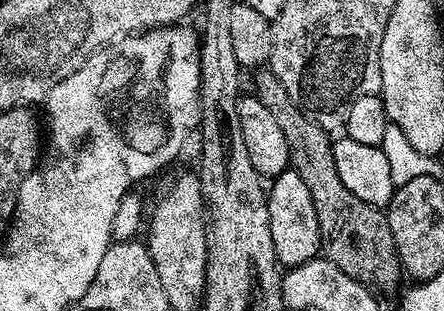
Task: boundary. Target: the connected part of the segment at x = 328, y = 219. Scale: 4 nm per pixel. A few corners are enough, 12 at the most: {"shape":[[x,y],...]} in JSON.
{"shape":[[273,71],[255,95],[287,137],[324,257],[369,287],[403,270],[388,214],[347,190],[332,138]]}

